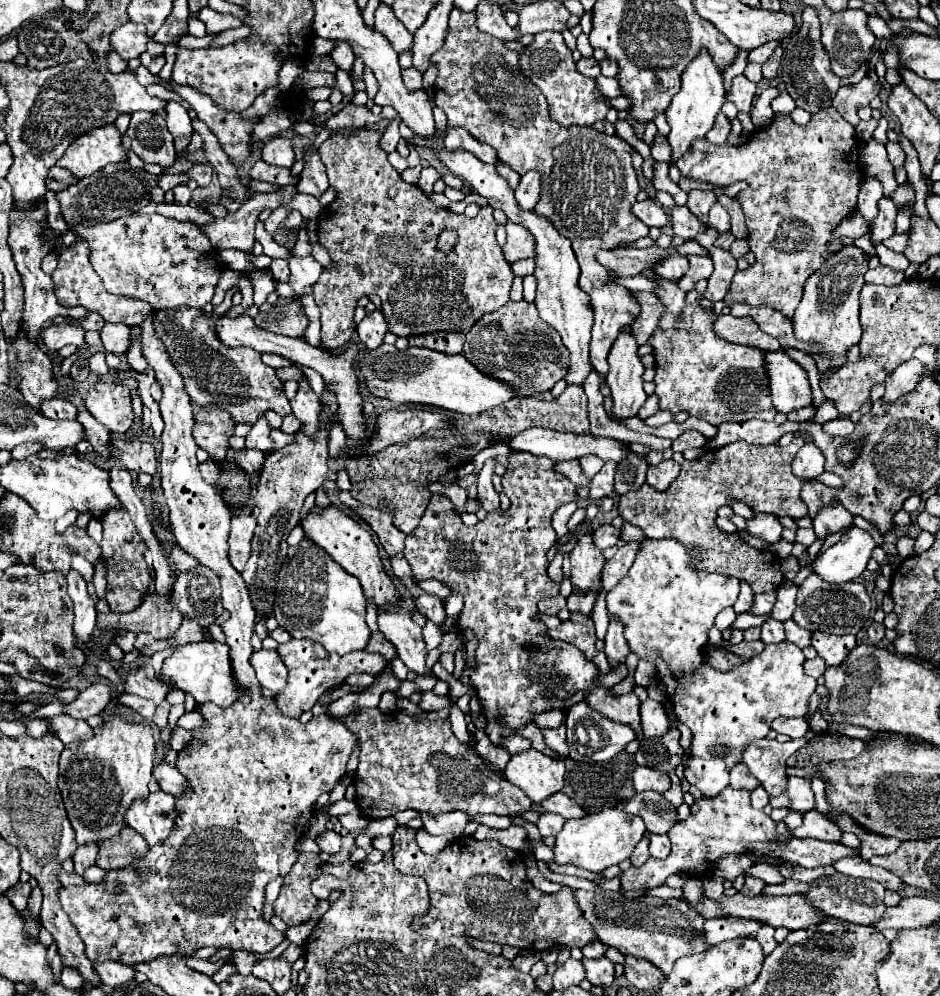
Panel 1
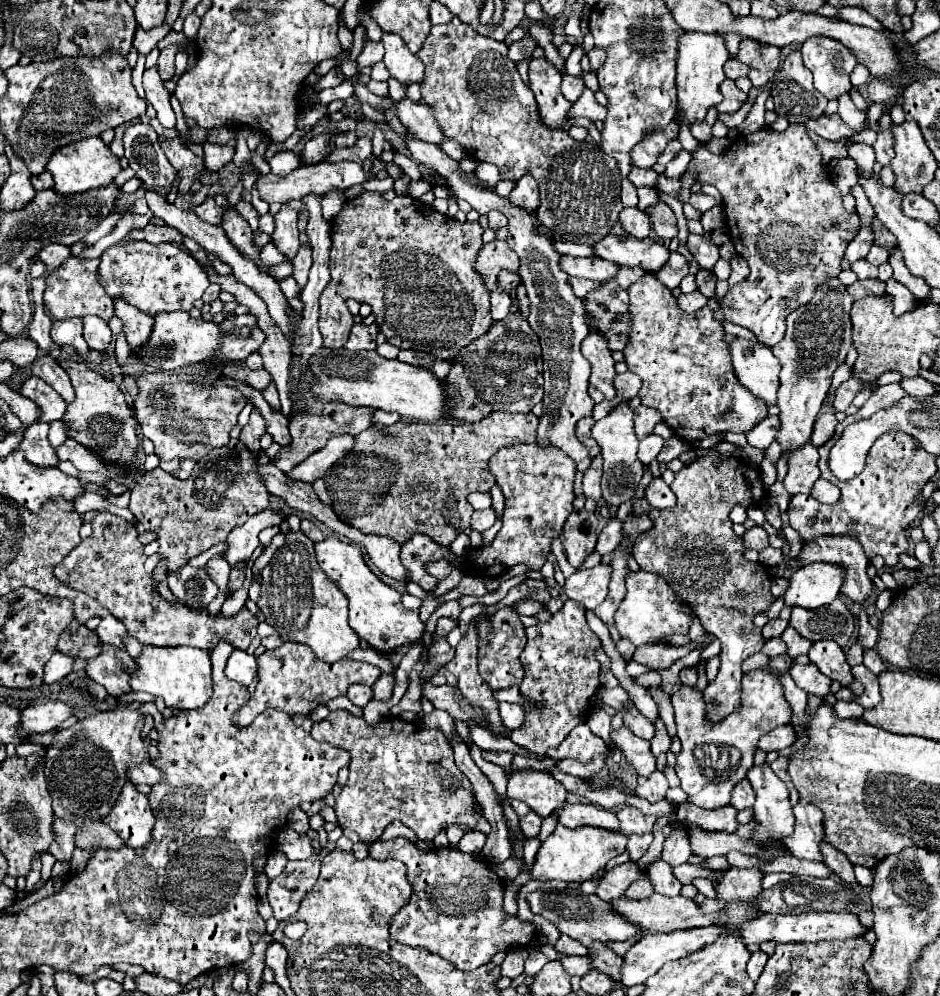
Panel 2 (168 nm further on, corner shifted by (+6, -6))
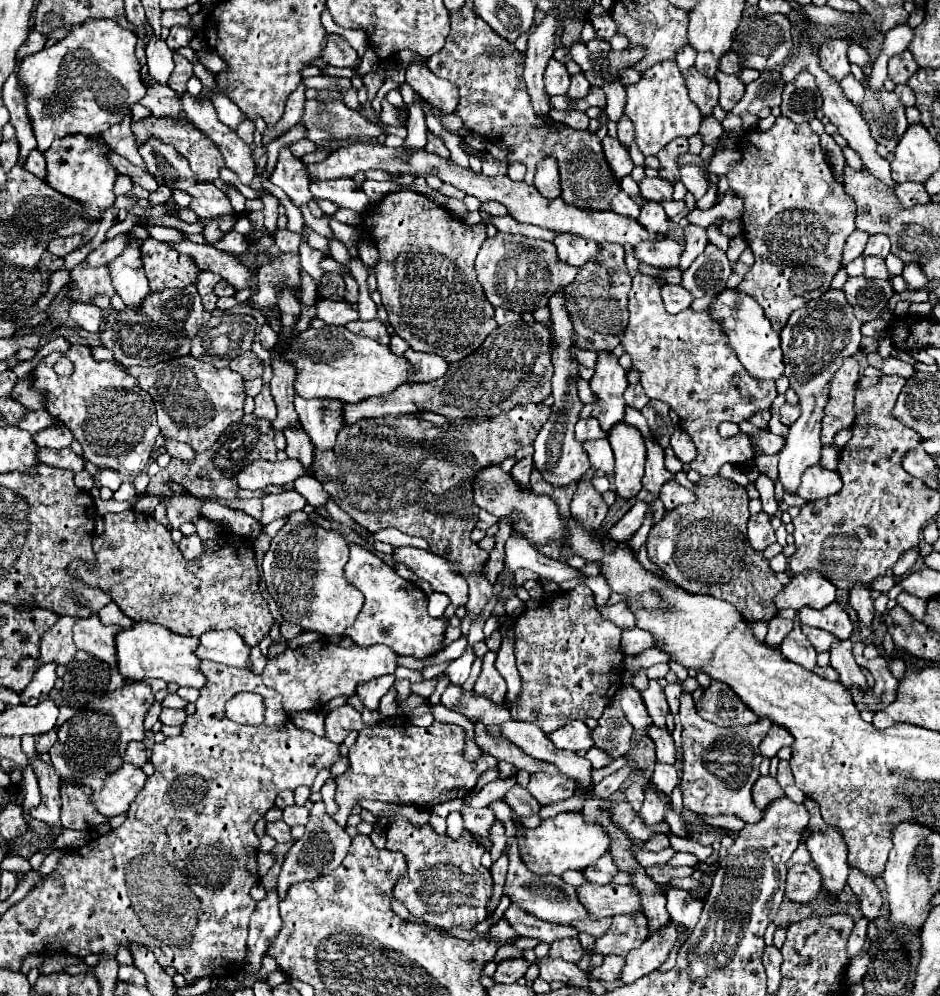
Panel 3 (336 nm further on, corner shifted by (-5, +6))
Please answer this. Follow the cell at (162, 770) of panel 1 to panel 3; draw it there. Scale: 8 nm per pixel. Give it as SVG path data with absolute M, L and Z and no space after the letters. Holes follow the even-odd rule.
M131 741L125 749L125 753L121 755L125 763L131 763L135 767L143 767L147 763L147 753L145 753L145 745L139 741Z

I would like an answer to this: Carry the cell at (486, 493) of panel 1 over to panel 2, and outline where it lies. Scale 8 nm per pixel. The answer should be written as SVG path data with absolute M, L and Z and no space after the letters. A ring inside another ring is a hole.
M484 509L484 511L474 511L470 527L476 531L486 531L494 525L496 521L496 511L494 509Z

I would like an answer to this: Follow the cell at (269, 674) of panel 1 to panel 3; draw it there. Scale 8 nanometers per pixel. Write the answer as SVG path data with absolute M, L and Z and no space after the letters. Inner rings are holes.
M207 631L199 637L199 647L195 649L195 655L199 659L211 659L223 665L245 667L249 647L235 631Z

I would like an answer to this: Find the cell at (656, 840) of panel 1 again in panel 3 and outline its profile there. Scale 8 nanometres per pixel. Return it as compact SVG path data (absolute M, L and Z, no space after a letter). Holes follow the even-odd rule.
M671 889L667 893L667 911L671 915L671 921L675 925L679 925L679 929L683 929L683 937L679 937L679 945L675 945L675 951L671 953L671 961L675 961L677 949L683 945L683 941L689 937L689 933L693 931L693 927L699 921L703 909L703 901L693 899L687 891L683 889Z

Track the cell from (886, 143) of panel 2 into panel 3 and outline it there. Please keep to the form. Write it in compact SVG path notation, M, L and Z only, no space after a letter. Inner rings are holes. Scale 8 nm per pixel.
M865 73L863 81L865 97L861 103L861 115L867 121L871 135L877 143L885 145L889 153L897 147L903 133L907 131L907 119L905 119L905 105L897 99L897 95L891 91L871 91L869 89L869 73Z

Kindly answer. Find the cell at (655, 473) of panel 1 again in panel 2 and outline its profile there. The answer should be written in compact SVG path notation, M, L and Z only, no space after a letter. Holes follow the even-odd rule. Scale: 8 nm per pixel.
M662 477L652 479L652 483L646 487L646 499L654 509L668 509L676 503L674 493L670 491L670 487L664 483Z

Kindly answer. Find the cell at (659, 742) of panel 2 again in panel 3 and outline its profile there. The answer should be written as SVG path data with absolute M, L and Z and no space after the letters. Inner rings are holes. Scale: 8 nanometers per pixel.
M651 679L649 687L645 691L641 691L641 697L643 697L643 703L645 703L651 719L653 719L653 725L665 727L665 715L669 713L669 705L667 705L661 685L655 679Z

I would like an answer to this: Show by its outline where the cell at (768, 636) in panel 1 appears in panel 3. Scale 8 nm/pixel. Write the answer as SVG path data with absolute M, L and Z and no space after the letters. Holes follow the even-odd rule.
M799 611L796 613L793 631L785 637L785 641L781 643L781 653L793 661L799 663L801 667L813 671L815 669L815 649L811 649L811 643L807 641L807 637L801 633L801 622L799 619Z

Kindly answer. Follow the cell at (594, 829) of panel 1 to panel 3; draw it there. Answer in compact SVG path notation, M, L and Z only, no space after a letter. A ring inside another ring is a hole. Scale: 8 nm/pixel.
M559 813L551 819L543 819L539 827L525 829L517 833L517 845L521 861L533 873L561 875L569 869L585 869L593 865L607 849L611 839L603 833L599 825L587 825L579 813Z

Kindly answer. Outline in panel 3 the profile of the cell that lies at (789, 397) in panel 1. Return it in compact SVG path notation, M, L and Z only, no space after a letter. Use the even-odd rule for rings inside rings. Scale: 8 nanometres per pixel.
M725 289L719 293L719 297L707 307L713 321L719 321L723 333L729 339L731 349L735 351L737 359L743 363L743 367L759 379L779 379L783 375L783 357L779 347L779 333L773 331L771 323L763 315L763 309L757 305L757 301L749 295L745 295L739 289Z

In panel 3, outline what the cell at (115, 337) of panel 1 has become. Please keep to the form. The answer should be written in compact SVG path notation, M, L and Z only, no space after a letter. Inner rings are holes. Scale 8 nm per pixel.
M73 301L73 303L69 305L69 317L71 317L81 329L85 329L85 331L89 331L89 333L99 333L99 325L101 325L105 313L103 313L99 307L91 305L91 303Z

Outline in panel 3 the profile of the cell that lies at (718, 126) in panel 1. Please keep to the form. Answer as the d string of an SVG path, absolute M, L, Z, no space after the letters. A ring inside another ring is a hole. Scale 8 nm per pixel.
M695 67L683 73L685 75L685 85L689 89L691 101L701 109L703 117L711 115L711 109L717 105L719 99L719 87L717 81L709 81L709 77L703 77Z

